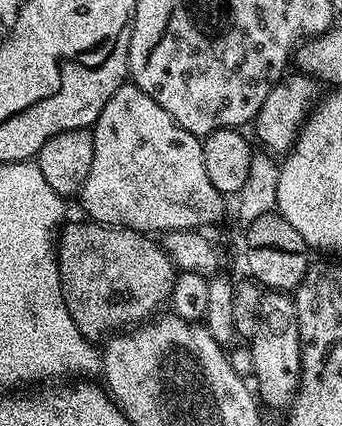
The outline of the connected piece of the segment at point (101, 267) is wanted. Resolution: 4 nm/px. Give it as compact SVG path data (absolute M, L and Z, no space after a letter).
M91 220L83 221L69 221L59 231L56 263L60 265L60 284L64 288L66 308L72 313L78 332L82 332L82 336L89 342L96 344L99 343L99 338L107 339L117 332L135 328L151 319L161 309L159 306L171 299L178 268L164 251L163 245L141 230L131 230L125 226L102 226Z

